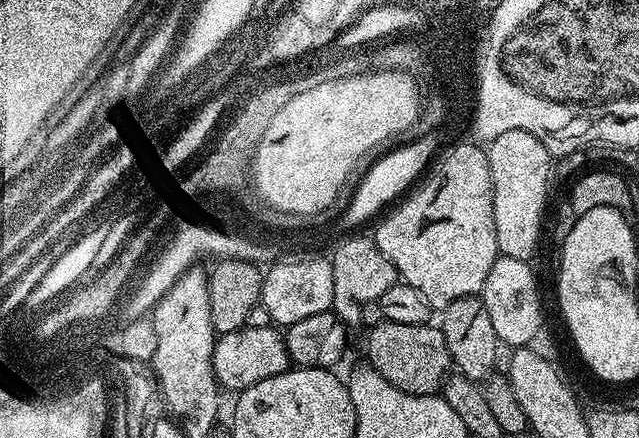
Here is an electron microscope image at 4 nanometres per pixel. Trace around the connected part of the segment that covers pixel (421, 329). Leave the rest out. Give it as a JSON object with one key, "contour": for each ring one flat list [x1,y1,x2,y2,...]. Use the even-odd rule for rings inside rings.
{"contour":[[381,321,369,331,372,331,368,335,371,370,390,381,390,385,411,395,434,395,441,390,453,361,446,349,446,337,441,333,439,326,428,323,398,325]]}

